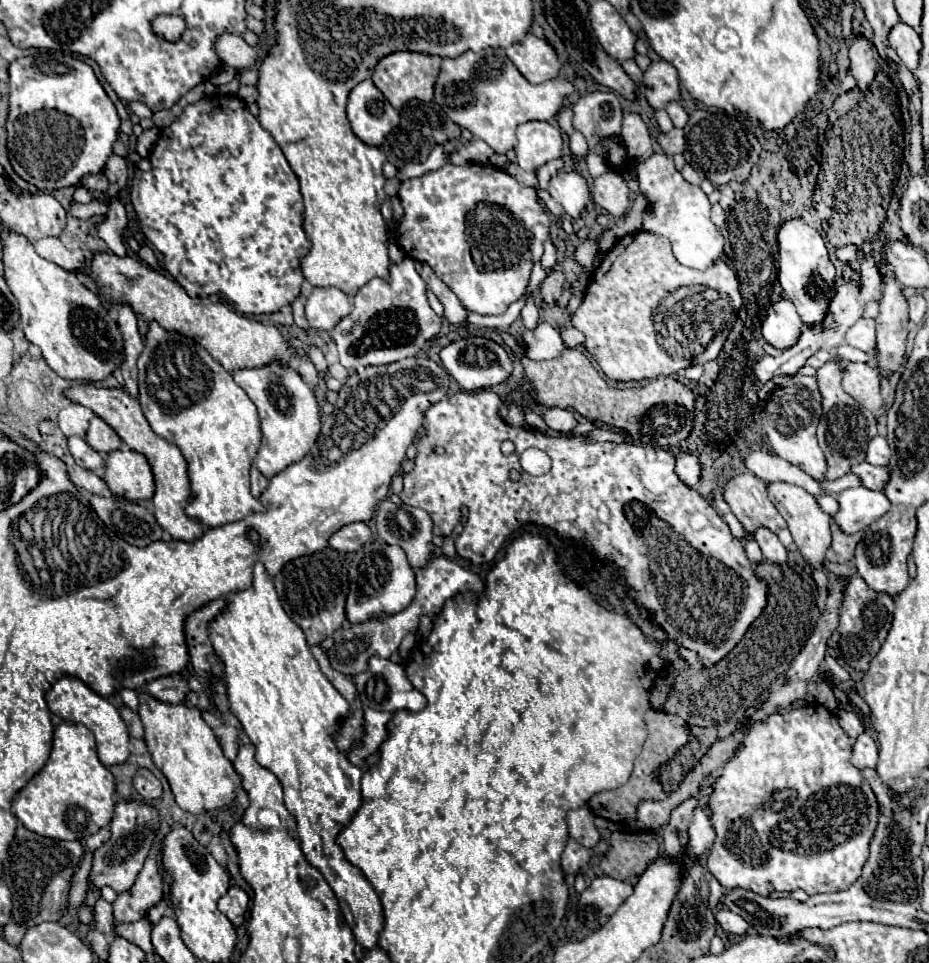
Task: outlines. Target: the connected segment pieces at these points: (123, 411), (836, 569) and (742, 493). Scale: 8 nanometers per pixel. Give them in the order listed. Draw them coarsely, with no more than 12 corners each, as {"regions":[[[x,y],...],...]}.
{"regions":[[[94,384],[66,396],[100,416],[154,470],[154,514],[176,540],[204,524],[186,516],[188,464],[158,436],[140,402]],[[824,561],[833,574],[850,577],[857,573],[849,564]],[[754,474],[730,478],[724,500],[750,534],[786,520]]]}

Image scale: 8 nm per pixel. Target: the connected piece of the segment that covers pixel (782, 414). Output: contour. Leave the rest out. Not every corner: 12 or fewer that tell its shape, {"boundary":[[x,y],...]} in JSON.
{"boundary":[[776,376],[760,416],[776,456],[826,478],[816,376]]}

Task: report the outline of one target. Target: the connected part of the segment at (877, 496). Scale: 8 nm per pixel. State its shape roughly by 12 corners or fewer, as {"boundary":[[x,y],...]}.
{"boundary":[[864,486],[838,494],[834,518],[846,534],[868,528],[890,508]]}

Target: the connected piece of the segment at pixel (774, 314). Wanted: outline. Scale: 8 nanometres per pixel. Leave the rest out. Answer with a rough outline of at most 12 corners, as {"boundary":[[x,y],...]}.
{"boundary":[[790,300],[774,302],[762,334],[778,350],[794,346],[802,320]]}

